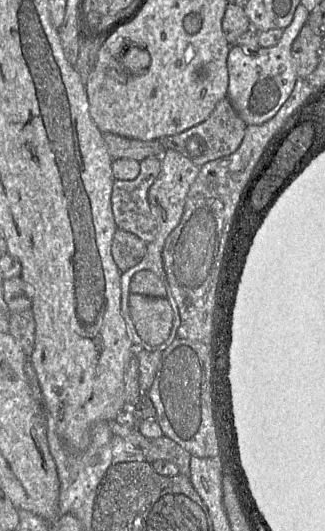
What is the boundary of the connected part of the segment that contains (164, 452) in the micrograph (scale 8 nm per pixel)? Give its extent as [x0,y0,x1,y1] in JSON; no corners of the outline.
[110,419,192,476]

